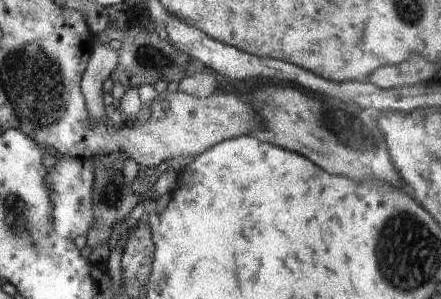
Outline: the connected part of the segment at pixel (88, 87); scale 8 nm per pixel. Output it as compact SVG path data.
M99 38L94 43L94 50L80 81L90 120L94 122L105 121L107 118L108 108L103 104L102 85L115 71L117 64L118 51L112 48L108 41L103 43Z

